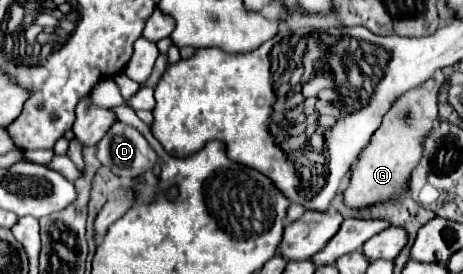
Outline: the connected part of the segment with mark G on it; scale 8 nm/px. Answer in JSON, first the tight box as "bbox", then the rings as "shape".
{"bbox":[345,88,439,208],"shape":[[[413,88],[397,102],[393,108],[387,112],[383,118],[383,124],[379,130],[373,134],[369,146],[363,150],[359,164],[355,166],[351,174],[351,184],[345,190],[345,204],[351,208],[361,208],[369,206],[375,202],[389,200],[393,196],[399,196],[413,172],[413,168],[421,160],[421,138],[427,136],[437,120],[437,92],[439,88],[425,90],[425,88]]]}

